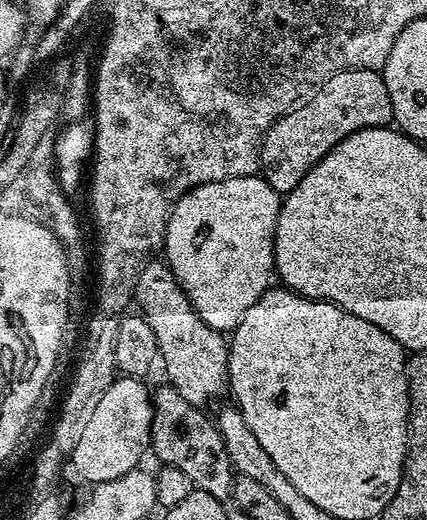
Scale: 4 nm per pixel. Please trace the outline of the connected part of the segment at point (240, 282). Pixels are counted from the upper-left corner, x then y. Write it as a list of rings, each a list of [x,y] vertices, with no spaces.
[[[262,177],[203,183],[176,200],[168,216],[162,255],[198,317],[214,330],[221,333],[235,331],[242,317],[246,317],[246,309],[250,309],[250,305],[254,305],[273,282],[276,270],[274,237],[281,202],[281,192],[275,191]]]

